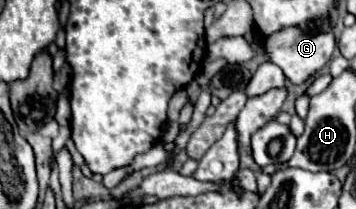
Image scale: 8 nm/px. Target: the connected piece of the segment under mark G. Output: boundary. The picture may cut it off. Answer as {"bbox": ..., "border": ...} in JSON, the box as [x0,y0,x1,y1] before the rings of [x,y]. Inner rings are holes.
{"bbox":[264,17,336,83],"border":[[[328,17],[324,19],[312,19],[308,23],[302,23],[300,27],[284,27],[264,41],[264,49],[276,65],[282,67],[284,75],[292,83],[304,83],[308,77],[312,77],[316,71],[320,71],[330,59],[336,49],[334,33],[332,33],[332,23]]]}

